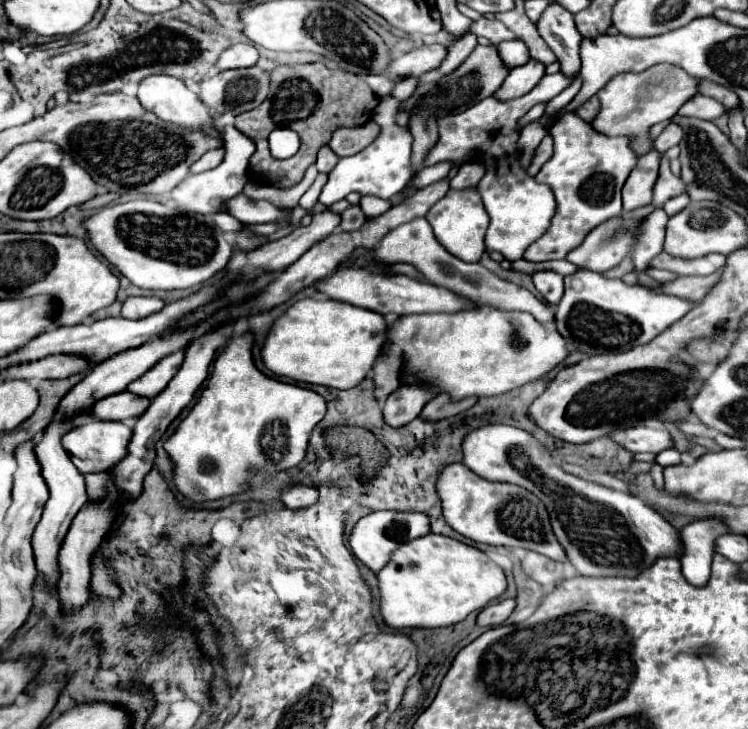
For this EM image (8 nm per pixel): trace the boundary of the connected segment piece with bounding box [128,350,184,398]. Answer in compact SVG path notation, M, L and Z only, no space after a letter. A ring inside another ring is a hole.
M174 352L170 356L166 356L164 360L160 360L154 368L150 368L144 376L140 376L138 380L134 380L128 390L138 394L138 396L146 396L146 398L154 398L158 392L162 392L166 388L166 384L174 378L174 374L178 372L178 368L182 366L184 360L184 352Z

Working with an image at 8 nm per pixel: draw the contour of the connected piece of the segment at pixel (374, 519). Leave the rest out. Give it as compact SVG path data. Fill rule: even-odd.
M378 510L370 512L354 526L350 534L350 548L370 570L378 572L390 560L392 552L402 544L430 532L430 518L424 512L400 512L400 510Z

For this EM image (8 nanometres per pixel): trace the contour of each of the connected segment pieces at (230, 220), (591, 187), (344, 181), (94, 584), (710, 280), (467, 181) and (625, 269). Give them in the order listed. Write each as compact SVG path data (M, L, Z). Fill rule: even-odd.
M216 213L213 217L216 226L224 232L237 233L243 228L243 225L228 213Z
M564 112L550 128L554 138L554 154L542 164L536 180L548 184L556 198L556 214L550 220L550 228L540 240L528 246L524 258L530 262L562 260L572 248L578 248L586 234L602 222L620 216L622 200L620 190L634 168L638 156L632 150L630 136L606 136L592 128L592 124L578 118L574 112Z
M384 96L380 104L374 110L374 120L382 126L382 132L374 144L364 148L362 152L340 158L334 170L330 172L328 184L324 186L320 194L322 204L334 204L342 198L346 198L350 192L358 192L362 196L378 196L382 200L390 200L394 194L398 194L410 180L410 152L412 152L412 134L406 128L400 128L396 124L396 110L398 100L394 96Z
M98 554L92 558L92 582L90 582L90 588L94 588L94 592L102 594L102 596L112 596L112 598L120 596L120 590L114 584L112 572L106 568L106 564L102 562L102 558Z
M724 270L708 274L708 276L680 276L674 282L666 282L662 288L656 288L658 292L664 294L672 294L672 296L680 296L686 300L694 300L694 302L702 302L704 296L718 284L720 276Z
M468 160L466 164L462 164L462 168L458 168L458 172L452 176L450 180L450 188L468 188L468 186L476 186L480 180L484 178L484 166L478 160Z
M626 258L621 263L620 266L616 266L612 268L611 270L604 273L604 276L608 278L612 277L618 277L620 273L620 278L624 276L625 274L628 274L634 270L634 265L631 261L631 259Z

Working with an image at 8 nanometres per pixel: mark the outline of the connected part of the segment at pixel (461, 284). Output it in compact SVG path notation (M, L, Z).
M414 218L406 224L400 224L398 228L390 230L384 238L380 248L376 248L372 252L378 260L384 260L388 264L396 264L396 262L408 262L412 266L416 266L428 282L444 286L460 296L466 296L470 300L474 300L478 306L488 304L500 310L520 310L520 312L530 312L534 318L538 318L540 322L554 322L554 312L550 304L544 304L542 300L538 300L530 290L516 286L508 280L498 278L496 274L492 274L490 270L486 270L482 264L468 264L458 260L456 256L452 256L442 244L438 244L432 227L428 224L426 218Z

